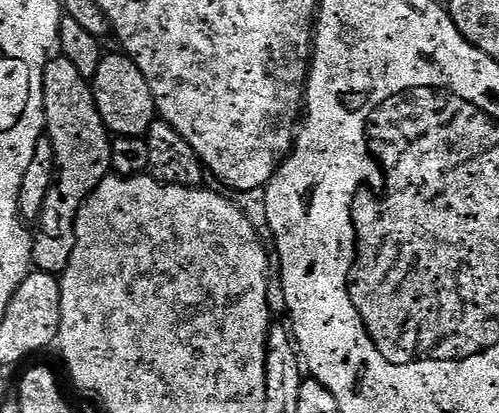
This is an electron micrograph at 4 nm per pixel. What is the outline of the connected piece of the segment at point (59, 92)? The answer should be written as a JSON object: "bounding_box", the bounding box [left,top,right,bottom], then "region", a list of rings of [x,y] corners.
{"bounding_box":[33,57,111,277],"region":[[[63,57],[50,58],[49,64],[45,67],[45,72],[43,73],[43,109],[45,110],[45,129],[50,139],[51,147],[54,149],[54,165],[56,171],[53,175],[53,184],[50,185],[50,191],[47,193],[46,201],[43,202],[42,213],[35,222],[35,234],[33,235],[33,267],[36,268],[36,270],[47,272],[48,275],[56,275],[59,277],[67,269],[67,265],[71,261],[71,253],[75,253],[75,225],[77,224],[79,209],[85,203],[86,197],[111,173],[111,132],[109,128],[106,127],[103,117],[95,105],[95,97],[93,96],[93,88],[90,80],[85,79],[83,73],[79,73],[79,69],[75,69],[75,65],[71,65],[71,61],[67,61]]]}

